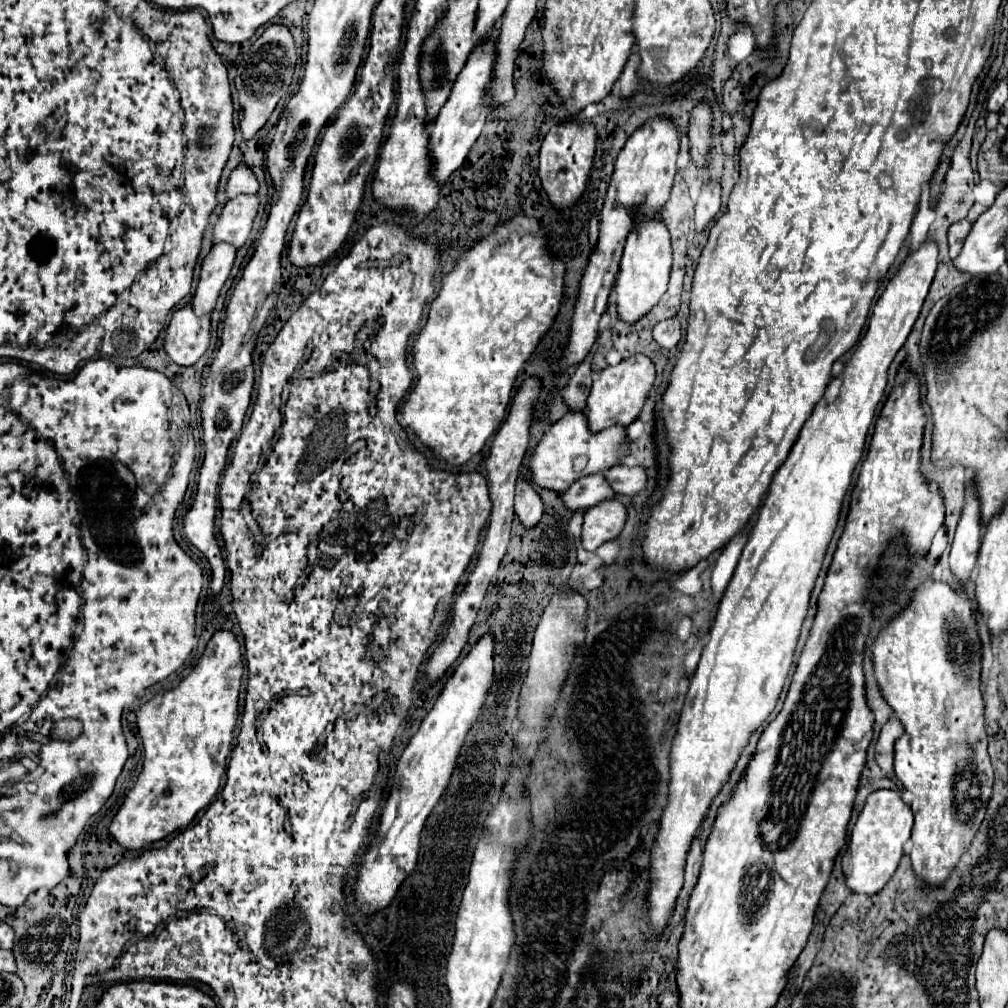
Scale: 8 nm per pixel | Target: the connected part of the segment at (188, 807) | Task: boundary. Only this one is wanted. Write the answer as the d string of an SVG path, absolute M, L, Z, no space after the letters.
M228 631L216 633L192 673L180 681L178 687L156 695L154 699L140 705L138 711L138 733L144 747L144 765L142 773L136 779L136 785L130 789L124 805L108 825L112 841L128 851L138 851L152 841L164 839L166 835L186 829L198 811L202 811L216 797L220 779L226 771L226 759L232 751L234 729L238 721L238 693L242 683L242 653L240 643Z

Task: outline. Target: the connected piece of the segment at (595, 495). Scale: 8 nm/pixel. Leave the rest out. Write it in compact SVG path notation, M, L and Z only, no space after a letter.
M602 473L580 477L562 493L564 507L570 511L588 509L588 507L600 503L600 499L608 499L608 497L612 497L612 487L608 487L608 483L604 483Z

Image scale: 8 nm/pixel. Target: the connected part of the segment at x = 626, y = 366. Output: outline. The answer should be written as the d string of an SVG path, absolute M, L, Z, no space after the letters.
M632 355L614 367L602 369L596 375L590 395L588 395L588 405L586 405L588 407L588 413L586 413L588 429L592 433L596 433L596 431L608 429L612 425L628 427L642 411L648 391L654 385L654 379L656 379L656 369L654 369L654 363L646 355Z

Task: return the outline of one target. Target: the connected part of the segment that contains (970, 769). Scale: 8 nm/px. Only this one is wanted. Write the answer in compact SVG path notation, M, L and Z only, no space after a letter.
M930 577L924 579L920 583L920 587L914 591L910 603L884 629L880 629L878 637L872 643L872 663L874 663L876 685L882 693L882 697L894 709L896 719L904 725L904 733L894 743L894 773L902 781L906 791L910 791L914 795L912 811L914 811L916 821L914 821L914 829L912 829L912 851L910 851L912 867L914 867L916 877L924 879L926 883L936 885L936 883L942 883L942 879L946 879L952 873L952 867L956 867L960 855L968 849L968 843L972 843L972 839L974 839L984 815L986 815L988 799L990 799L990 793L992 793L992 765L990 765L990 757L988 757L988 737L986 737L986 729L984 729L984 701L982 701L982 691L980 691L982 645L980 645L980 635L978 635L978 623L976 623L976 617L974 617L974 609L970 605L970 599L968 599L966 591L962 587L952 587L950 583L944 583L944 581L936 581L936 579L930 579Z

